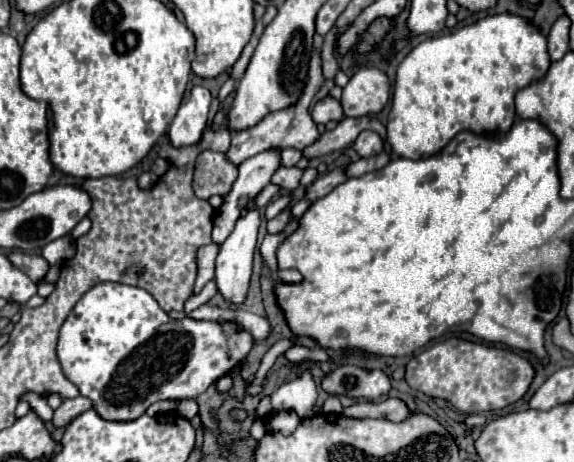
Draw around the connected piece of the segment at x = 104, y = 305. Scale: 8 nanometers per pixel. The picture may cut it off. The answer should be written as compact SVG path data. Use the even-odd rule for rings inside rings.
M101 282L89 288L75 304L71 314L61 326L57 340L57 358L63 374L79 388L81 396L93 402L93 408L101 418L109 422L131 422L145 414L145 410L163 400L163 390L171 386L171 400L197 398L203 394L221 374L235 368L245 360L253 346L253 336L247 330L239 330L239 324L201 322L193 318L171 320L157 300L137 286Z

